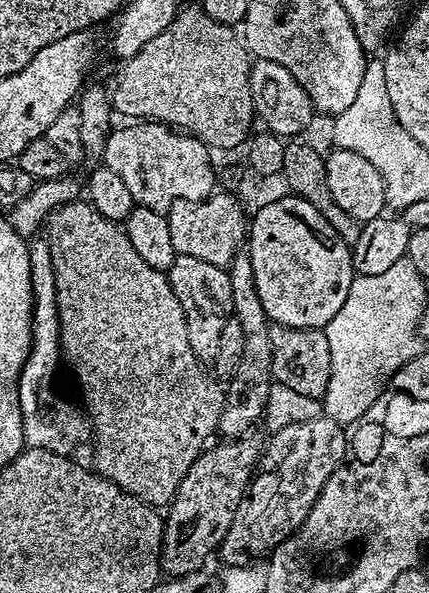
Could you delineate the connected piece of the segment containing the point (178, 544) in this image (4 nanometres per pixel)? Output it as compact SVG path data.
M237 437L232 441L221 441L225 443L219 444L218 447L210 446L202 451L201 456L191 465L191 469L187 469L187 477L179 481L179 489L167 507L169 516L166 514L163 519L165 536L161 538L161 569L166 576L189 575L192 571L198 570L202 566L201 551L216 552L227 537L237 507L246 496L249 480L253 478L257 463L261 459L262 440L253 438Z

